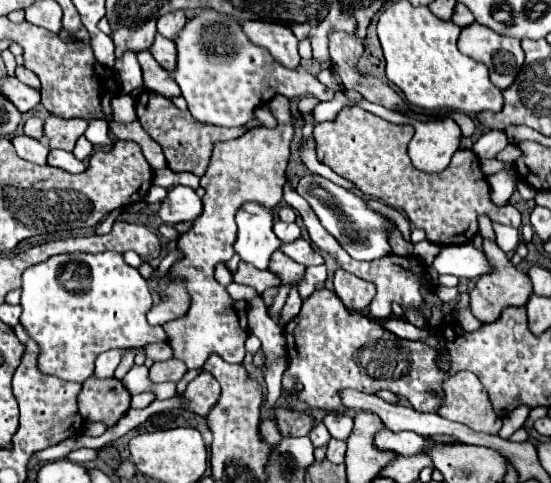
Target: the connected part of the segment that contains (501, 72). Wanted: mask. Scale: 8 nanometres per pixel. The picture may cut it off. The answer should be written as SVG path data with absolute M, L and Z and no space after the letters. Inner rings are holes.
M476 21L462 27L458 49L464 55L484 63L490 69L490 81L498 89L510 87L524 63L524 51L518 39L498 35L490 27Z

